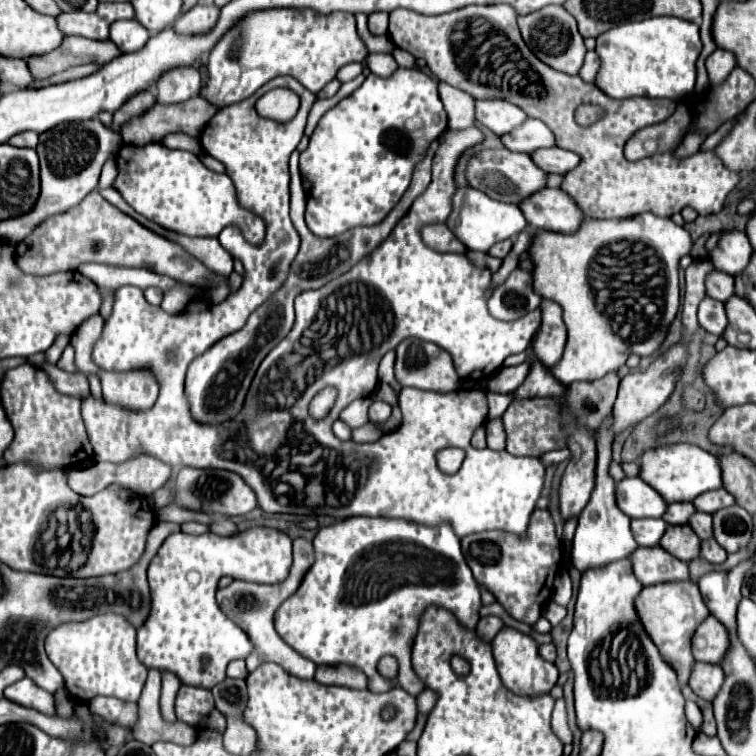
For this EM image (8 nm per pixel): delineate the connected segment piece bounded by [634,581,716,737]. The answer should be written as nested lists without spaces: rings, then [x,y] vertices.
[[[674,581],[674,583],[662,583],[662,585],[642,587],[640,595],[634,599],[634,607],[638,611],[640,623],[644,625],[648,637],[658,647],[662,659],[676,671],[680,689],[684,693],[684,699],[690,699],[690,701],[698,703],[698,707],[700,707],[700,711],[704,715],[702,731],[706,735],[714,737],[716,735],[716,721],[714,721],[714,715],[712,715],[712,703],[702,701],[688,687],[688,677],[690,677],[690,669],[692,669],[692,663],[694,663],[692,649],[690,649],[690,639],[692,639],[696,627],[700,625],[700,621],[706,619],[706,615],[708,615],[708,607],[702,601],[698,585],[692,583],[692,581]]]

